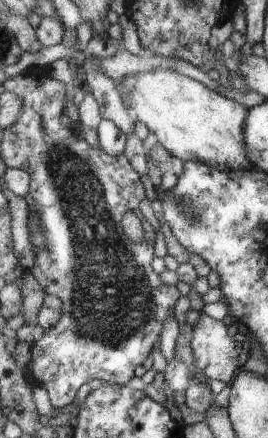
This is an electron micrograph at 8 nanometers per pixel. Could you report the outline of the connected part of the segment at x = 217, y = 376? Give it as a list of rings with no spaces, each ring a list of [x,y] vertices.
[[[201,313],[193,325],[190,346],[196,367],[204,376],[230,385],[236,376],[238,354],[234,337],[223,321]]]

